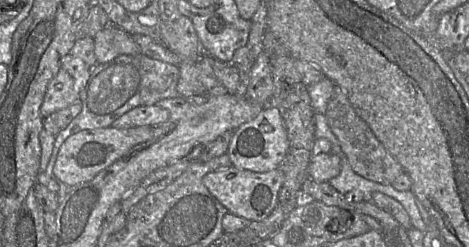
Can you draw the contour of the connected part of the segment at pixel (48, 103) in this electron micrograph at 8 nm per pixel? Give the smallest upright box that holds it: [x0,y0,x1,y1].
[40,68,79,118]

